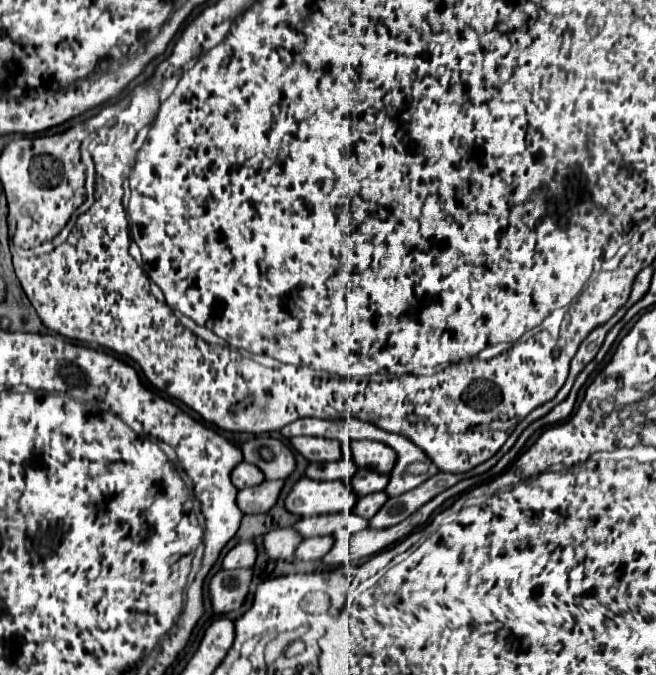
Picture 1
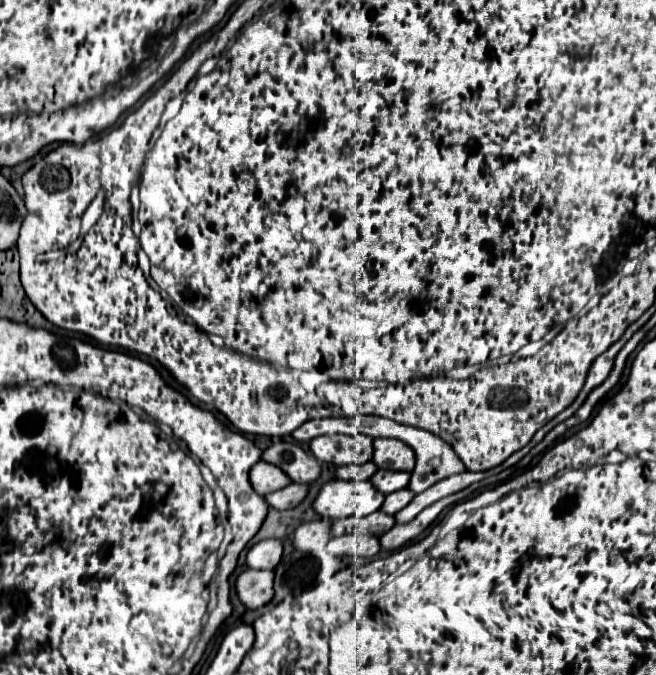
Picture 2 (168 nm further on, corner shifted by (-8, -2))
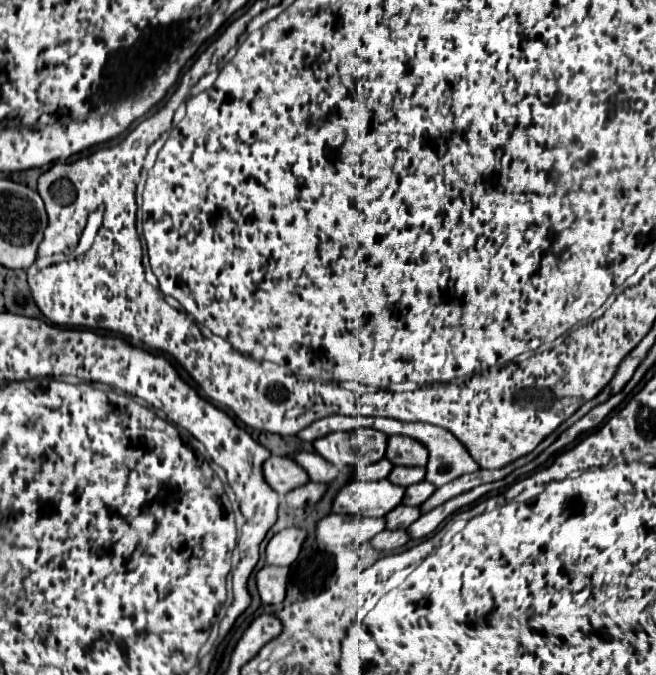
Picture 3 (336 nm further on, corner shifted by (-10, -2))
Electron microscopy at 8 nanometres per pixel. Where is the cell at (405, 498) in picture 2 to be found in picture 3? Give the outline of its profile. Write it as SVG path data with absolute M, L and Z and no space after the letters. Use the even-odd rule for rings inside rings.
M430 482L412 484L412 486L406 488L406 496L404 496L402 504L406 504L406 506L420 506L420 504L424 504L432 496L434 490L436 490L436 486L432 486Z

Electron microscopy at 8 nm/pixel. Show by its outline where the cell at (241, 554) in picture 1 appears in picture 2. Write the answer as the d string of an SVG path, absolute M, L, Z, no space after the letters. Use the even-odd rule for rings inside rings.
M260 540L246 554L246 566L256 570L272 570L282 558L280 540Z

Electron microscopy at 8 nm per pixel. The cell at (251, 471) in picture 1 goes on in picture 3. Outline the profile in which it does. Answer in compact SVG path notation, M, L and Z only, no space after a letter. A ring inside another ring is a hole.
M270 456L264 462L264 478L278 494L288 494L288 490L304 486L310 480L306 470L288 456Z

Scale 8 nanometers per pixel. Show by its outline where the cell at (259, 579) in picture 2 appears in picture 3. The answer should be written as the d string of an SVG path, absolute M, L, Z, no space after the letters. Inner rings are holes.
M264 566L256 574L258 592L264 604L280 604L286 596L286 582L288 582L290 568L286 566Z

